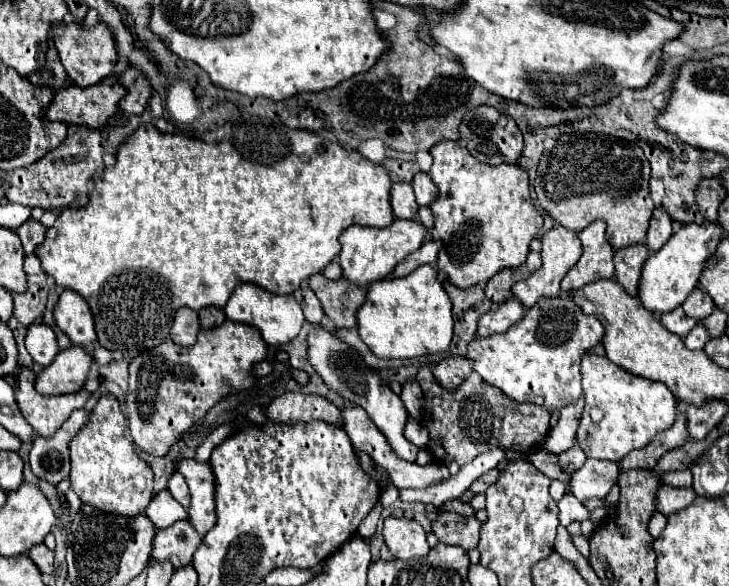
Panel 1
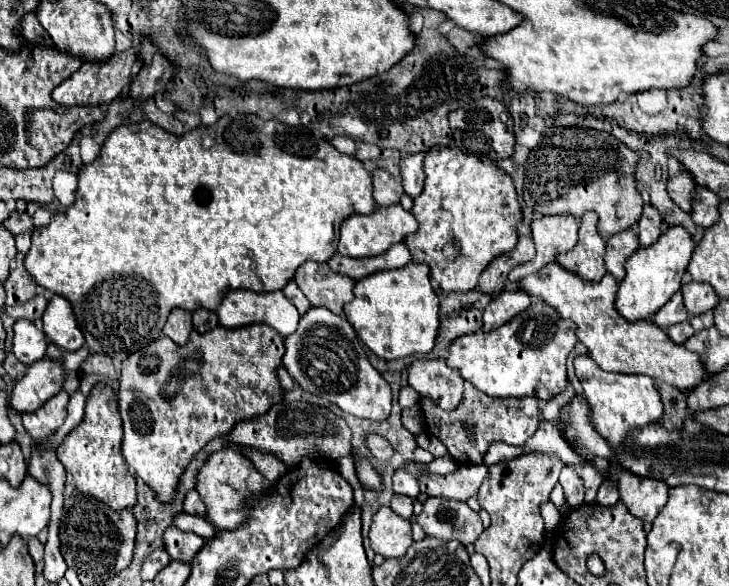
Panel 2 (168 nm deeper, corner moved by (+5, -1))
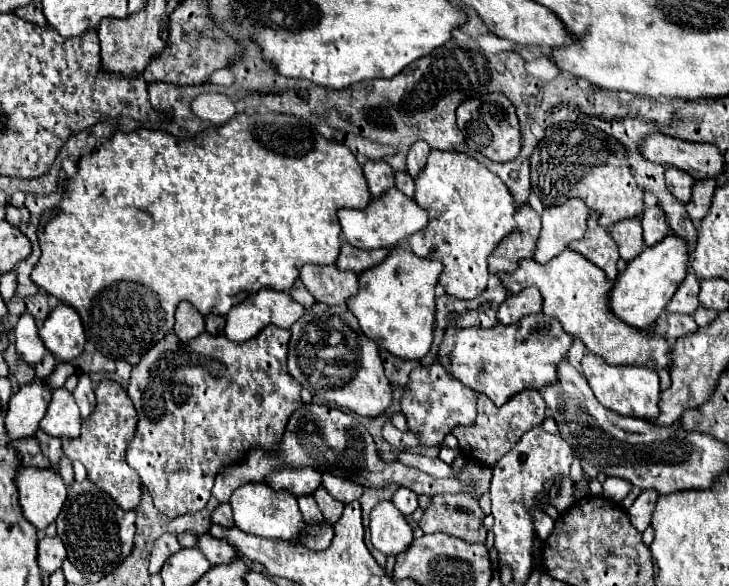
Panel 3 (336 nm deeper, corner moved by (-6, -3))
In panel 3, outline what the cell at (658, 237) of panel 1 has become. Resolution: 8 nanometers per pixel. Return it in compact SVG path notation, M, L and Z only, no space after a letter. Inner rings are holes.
M652 206L652 208L644 210L644 214L642 214L642 228L644 228L644 242L646 242L646 246L652 246L652 244L660 242L662 238L666 238L670 228L666 224L664 210L660 210L660 206Z

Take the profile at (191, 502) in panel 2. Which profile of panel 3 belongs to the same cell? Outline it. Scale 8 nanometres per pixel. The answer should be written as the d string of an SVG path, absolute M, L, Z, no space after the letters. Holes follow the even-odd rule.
M220 504L220 508L214 510L212 520L214 520L214 524L220 524L220 526L232 526L234 524L234 520L232 520L232 508L228 504Z

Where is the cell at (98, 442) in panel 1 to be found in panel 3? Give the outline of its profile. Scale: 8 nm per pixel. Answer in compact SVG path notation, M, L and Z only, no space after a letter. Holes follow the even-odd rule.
M102 380L94 394L96 408L90 418L82 422L82 434L78 438L64 438L62 450L70 460L80 460L86 466L88 480L92 480L106 494L110 494L122 510L134 510L142 498L142 482L140 476L126 464L126 448L128 442L134 438L138 422L136 410L126 390L114 380Z

